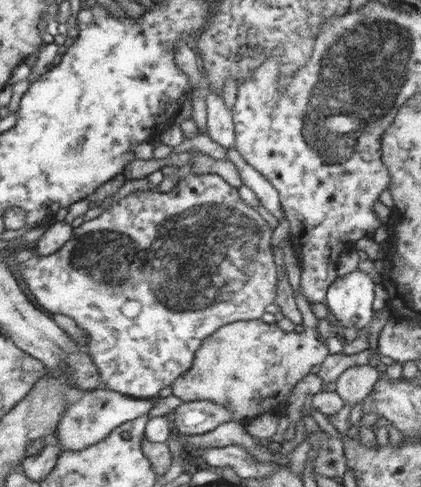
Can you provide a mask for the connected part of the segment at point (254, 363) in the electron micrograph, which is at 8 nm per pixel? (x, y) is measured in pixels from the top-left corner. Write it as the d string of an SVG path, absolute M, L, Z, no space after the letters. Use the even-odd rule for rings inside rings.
M289 237L283 238L280 247L296 305L302 313L304 332L284 333L276 324L270 325L262 319L224 325L197 351L194 365L171 385L173 395L184 402L214 401L233 412L232 420L246 423L262 413L276 412L282 399L274 399L282 391L282 397L288 399L294 385L306 377L314 365L326 359L327 345L318 333L319 319L301 292L301 269Z

